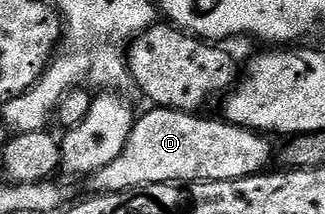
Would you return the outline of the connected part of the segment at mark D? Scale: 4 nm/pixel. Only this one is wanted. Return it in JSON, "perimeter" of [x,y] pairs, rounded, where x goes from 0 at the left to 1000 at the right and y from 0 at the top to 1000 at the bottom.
{"perimeter":[[[455,505],[455,528],[425,551],[397,631],[397,668],[385,668],[385,706],[335,762],[335,780],[311,780],[311,799],[283,808],[274,832],[277,897],[391,902],[400,883],[431,883],[449,864],[532,864],[542,855],[622,855],[631,846],[726,846],[745,827],[782,827],[818,794],[840,752],[840,678],[818,636],[778,603],[745,603],[738,584],[714,584],[695,556],[658,565],[640,537],[609,528],[560,528],[529,509]]]}

